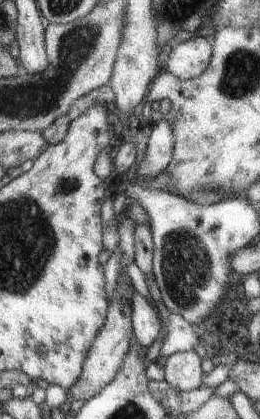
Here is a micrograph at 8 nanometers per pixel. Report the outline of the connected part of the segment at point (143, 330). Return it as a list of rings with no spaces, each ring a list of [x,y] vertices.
[[[139,294],[133,296],[131,320],[133,320],[135,344],[139,344],[141,348],[149,348],[159,338],[157,334],[161,332],[161,328],[159,328],[159,322],[157,322],[157,314]]]

